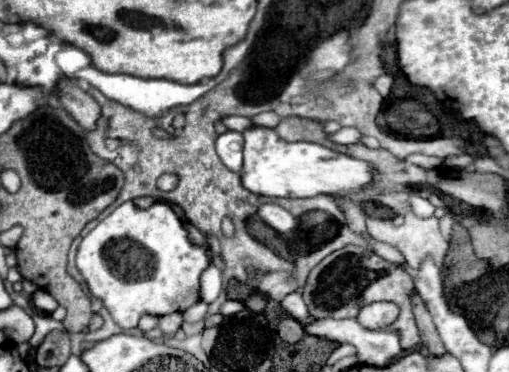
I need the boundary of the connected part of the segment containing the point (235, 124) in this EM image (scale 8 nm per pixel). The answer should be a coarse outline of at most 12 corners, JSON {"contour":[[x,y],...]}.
{"contour":[[228,115],[220,119],[230,131],[252,127],[248,117]]}

